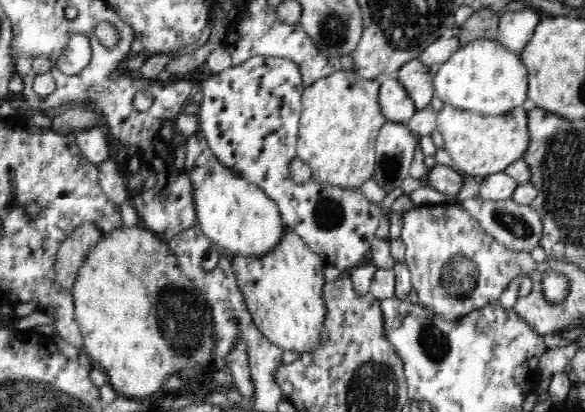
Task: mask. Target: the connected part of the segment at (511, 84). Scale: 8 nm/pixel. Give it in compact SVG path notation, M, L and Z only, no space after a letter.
M473 39L466 46L459 47L454 54L439 66L439 72L432 78L432 92L444 104L468 110L481 115L501 115L515 110L527 100L528 71L518 53L511 52L497 42L497 39Z

